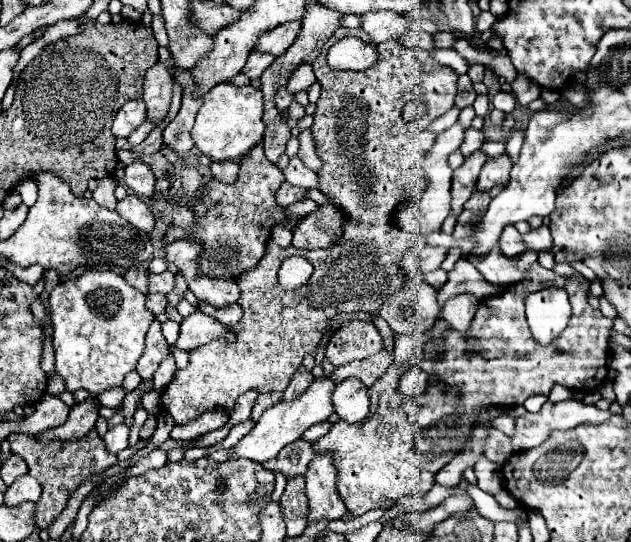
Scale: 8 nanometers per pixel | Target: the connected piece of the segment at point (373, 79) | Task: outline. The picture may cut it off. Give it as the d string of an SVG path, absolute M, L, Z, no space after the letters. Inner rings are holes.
M339 28L335 36L329 38L325 50L313 62L317 82L321 84L321 98L311 126L317 156L323 160L323 166L317 170L319 190L335 208L339 208L339 212L343 212L343 236L331 248L323 250L281 248L273 240L267 242L263 260L237 278L243 318L235 326L229 326L237 340L227 342L219 338L191 350L189 366L175 370L171 384L161 396L163 408L177 424L187 424L207 410L231 414L235 400L247 390L259 394L271 390L283 392L291 382L293 372L301 368L303 358L317 352L323 334L331 328L331 320L339 312L379 312L383 302L407 282L407 276L399 272L399 256L415 246L417 236L397 228L393 214L403 208L403 204L423 194L425 180L411 178L413 172L407 174L403 172L405 166L395 164L393 136L403 133L403 146L419 146L427 151L427 145L433 145L437 135L429 131L419 135L411 135L411 132L427 128L437 116L453 108L457 72L439 66L429 52L407 48L399 44L399 40L375 44L379 58L371 68L361 72L339 72L327 64L327 50L345 36L355 36L371 44L361 28ZM415 98L423 98L427 104L425 118L411 124L402 116L401 121L401 108ZM295 254L305 256L315 266L315 272L309 282L293 294L279 294L279 284L275 282L277 268L285 258Z

